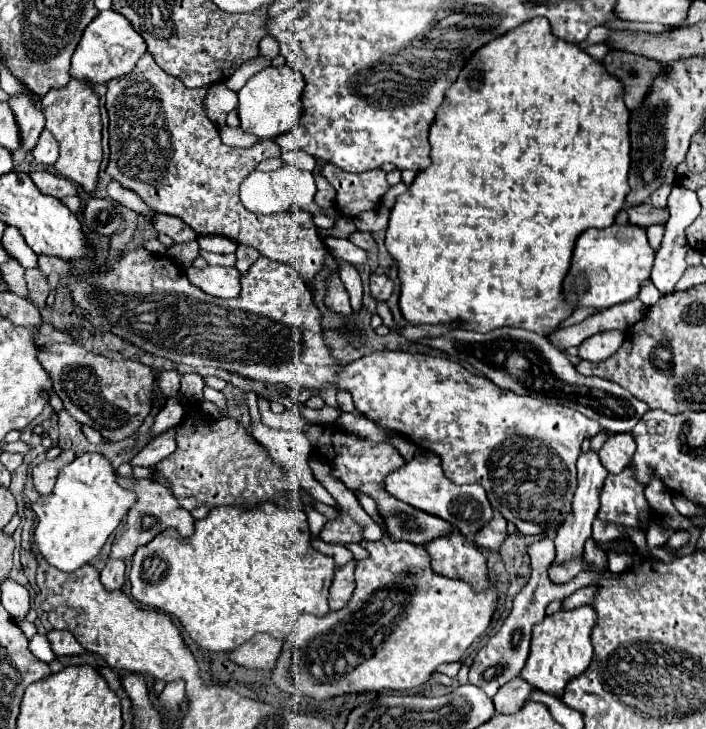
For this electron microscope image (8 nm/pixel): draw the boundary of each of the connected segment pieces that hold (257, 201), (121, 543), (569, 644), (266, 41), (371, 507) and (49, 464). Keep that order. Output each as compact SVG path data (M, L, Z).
M286 164L274 172L254 170L240 184L240 200L254 214L276 214L276 212L286 212L292 206L312 206L314 194L316 194L314 174L300 170L296 166L290 166L290 164Z
M120 478L118 480L124 488L130 488L132 492L136 492L138 500L136 504L130 508L128 516L126 516L126 524L116 532L114 542L112 542L112 552L110 558L128 558L130 554L136 552L138 546L148 544L156 534L160 534L166 528L176 528L182 536L190 536L194 532L194 518L188 510L184 510L176 496L172 494L172 490L160 486L158 482L154 482L152 478L148 480L138 480L138 478Z
M584 604L574 610L558 610L556 614L546 616L540 624L536 624L532 630L530 656L522 670L522 678L534 688L560 698L568 680L582 674L592 662L590 632L592 632L592 626L596 626L596 618L598 614L594 606Z
M265 36L259 43L259 55L274 59L279 54L277 41L271 36Z
M358 494L358 500L360 500L360 504L362 504L362 508L382 526L382 520L380 520L380 516L378 516L378 512L376 512L376 502L372 500L372 498L368 498L368 496L364 496L364 494Z
M62 450L62 454L54 460L44 460L40 464L34 466L32 470L32 478L34 478L34 488L44 496L50 494L54 488L54 482L58 478L60 468L64 468L68 462L72 462L76 458L76 454L72 450Z

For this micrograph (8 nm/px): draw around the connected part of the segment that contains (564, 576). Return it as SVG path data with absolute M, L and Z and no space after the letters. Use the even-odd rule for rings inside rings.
M580 558L580 560L572 560L572 562L566 564L566 566L550 566L548 576L550 576L552 582L556 582L556 584L564 584L564 582L572 580L580 570L596 570L596 568L586 566L586 564L582 562L582 558Z

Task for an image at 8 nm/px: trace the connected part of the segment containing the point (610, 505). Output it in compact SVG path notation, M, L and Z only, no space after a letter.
M626 466L622 474L606 478L600 492L600 510L596 518L620 526L632 526L642 534L646 534L654 522L660 522L644 496L644 484L636 480L630 466Z

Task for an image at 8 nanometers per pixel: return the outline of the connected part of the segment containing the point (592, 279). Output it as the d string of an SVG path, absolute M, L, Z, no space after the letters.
M612 224L606 230L590 228L580 234L574 246L570 270L564 278L562 292L566 292L566 302L572 308L596 308L606 310L614 304L632 300L638 296L640 284L650 276L650 266L654 262L654 250L646 240L646 230L632 224Z

